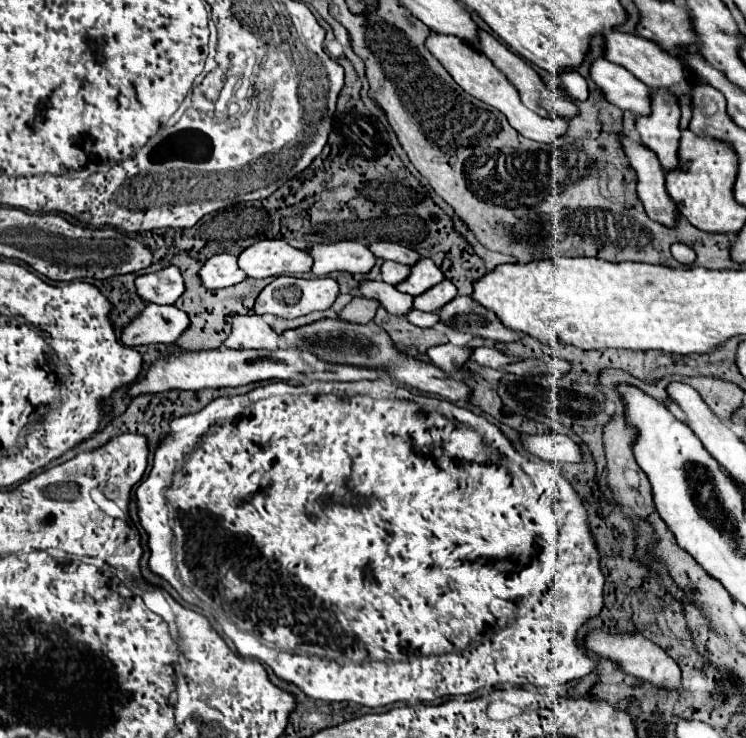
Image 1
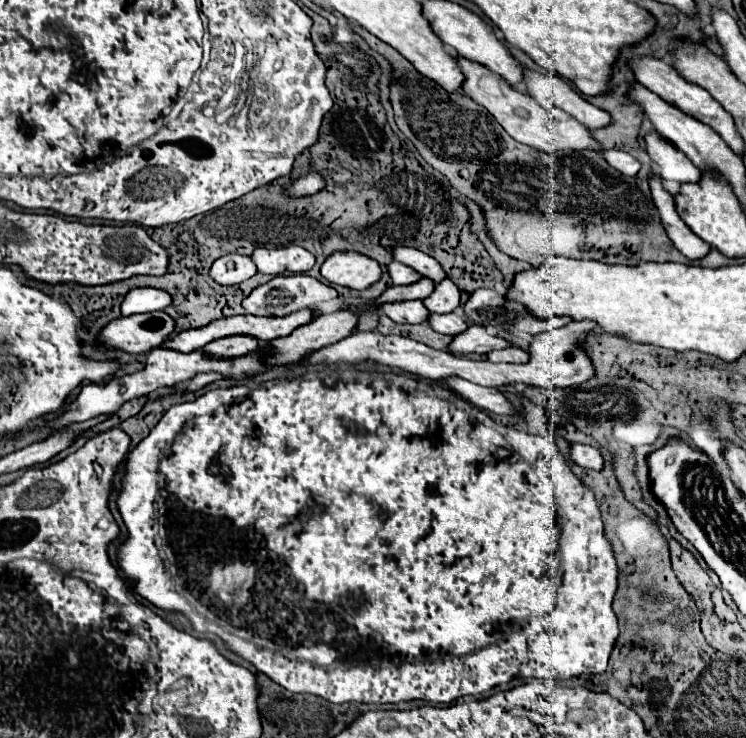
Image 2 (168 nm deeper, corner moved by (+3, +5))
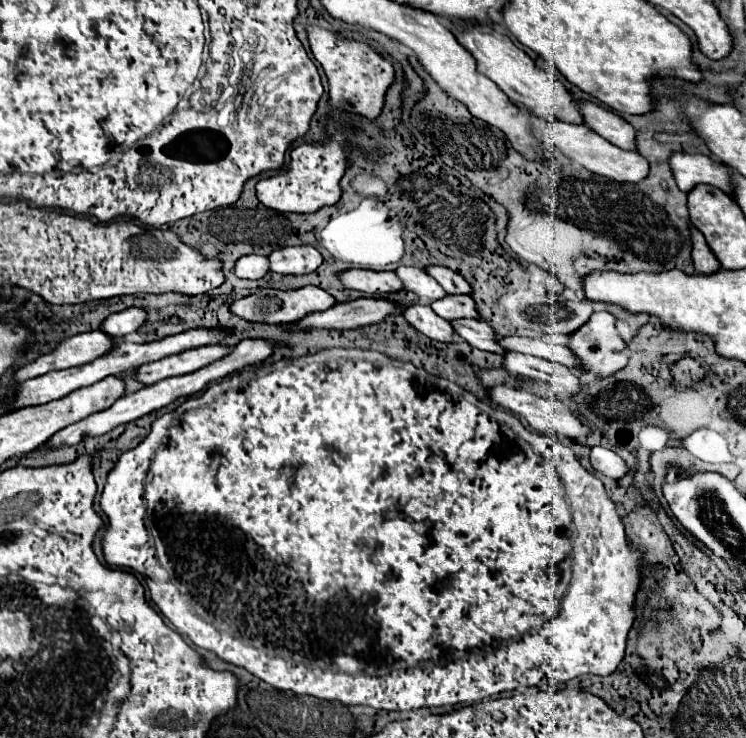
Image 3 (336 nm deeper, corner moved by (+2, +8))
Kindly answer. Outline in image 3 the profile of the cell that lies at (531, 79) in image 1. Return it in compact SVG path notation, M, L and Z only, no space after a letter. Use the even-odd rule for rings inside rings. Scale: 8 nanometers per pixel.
M577 101L579 107L581 107L581 113L583 117L587 119L587 127L593 129L595 133L599 133L601 137L607 137L613 145L621 147L621 149L635 149L635 129L617 113L601 107L601 105L595 105L595 103L589 103L589 101Z

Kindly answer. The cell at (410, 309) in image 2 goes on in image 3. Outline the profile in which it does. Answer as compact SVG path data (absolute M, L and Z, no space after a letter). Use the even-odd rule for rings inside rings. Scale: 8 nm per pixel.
M413 305L405 311L405 319L425 337L441 343L453 343L455 341L455 331L449 321L441 319L435 315L435 311L429 305Z

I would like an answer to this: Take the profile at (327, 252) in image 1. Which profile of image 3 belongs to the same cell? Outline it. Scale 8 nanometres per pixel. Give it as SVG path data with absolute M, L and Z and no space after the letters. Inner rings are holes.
M351 269L341 275L345 287L363 291L367 295L381 293L397 293L403 289L403 283L397 279L393 271L367 271L367 269Z

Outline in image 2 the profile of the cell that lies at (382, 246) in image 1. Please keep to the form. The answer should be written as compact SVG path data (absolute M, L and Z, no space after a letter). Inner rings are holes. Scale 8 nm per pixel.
M398 246L398 248L390 248L390 252L392 252L394 260L398 260L398 262L410 266L410 268L414 268L414 270L420 272L422 276L432 278L436 284L446 276L444 270L442 270L442 266L440 266L432 256L428 256L428 254L420 252L420 250Z

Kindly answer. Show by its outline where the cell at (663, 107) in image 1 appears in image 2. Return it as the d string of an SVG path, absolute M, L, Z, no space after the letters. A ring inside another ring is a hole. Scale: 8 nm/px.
M648 132L644 136L646 152L652 162L658 166L658 174L662 180L676 180L676 182L698 182L700 170L694 168L690 158L682 154L672 142L662 138L658 132Z

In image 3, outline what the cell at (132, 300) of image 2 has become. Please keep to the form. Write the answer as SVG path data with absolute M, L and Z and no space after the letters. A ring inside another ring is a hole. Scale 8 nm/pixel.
M131 307L131 309L125 309L121 313L113 313L109 315L103 325L101 325L101 331L107 333L111 339L121 339L133 331L137 331L143 321L147 319L147 313L143 309L137 309L137 307Z

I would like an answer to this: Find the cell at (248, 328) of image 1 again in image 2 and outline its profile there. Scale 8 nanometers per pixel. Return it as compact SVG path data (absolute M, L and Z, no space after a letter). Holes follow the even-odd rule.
M234 334L234 338L218 338L216 342L206 344L202 350L218 358L236 358L258 350L258 346L260 346L258 338L246 338L246 334Z

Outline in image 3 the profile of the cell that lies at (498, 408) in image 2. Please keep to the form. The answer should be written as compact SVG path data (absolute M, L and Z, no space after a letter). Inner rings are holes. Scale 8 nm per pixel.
M497 385L489 391L491 395L491 401L493 403L499 403L503 405L505 409L509 409L511 413L515 415L521 415L535 431L553 431L557 435L565 435L573 441L583 441L585 437L589 437L593 433L593 429L589 425L583 425L575 415L573 411L569 409L569 405L565 405L563 401L559 399L545 399L545 397L537 397L529 391L523 391L523 389L513 389L513 387L505 387L505 385Z

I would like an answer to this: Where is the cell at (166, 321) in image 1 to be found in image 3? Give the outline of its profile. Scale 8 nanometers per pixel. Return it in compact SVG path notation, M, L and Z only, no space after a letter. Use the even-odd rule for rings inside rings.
M99 329L91 331L91 333L81 333L81 335L61 341L53 351L37 357L33 363L19 367L13 377L17 383L21 383L27 379L45 375L47 371L85 365L85 363L95 361L99 355L109 353L113 345L115 345L115 341L109 339L109 335L105 335Z

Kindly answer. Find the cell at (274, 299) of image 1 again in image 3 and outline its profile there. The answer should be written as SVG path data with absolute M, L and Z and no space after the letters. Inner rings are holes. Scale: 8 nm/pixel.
M303 287L303 289L297 289L297 291L275 291L275 289L263 289L259 293L253 293L249 297L243 297L239 299L237 303L231 305L231 313L245 319L245 321L251 321L251 323L267 323L267 325L289 325L289 323L297 323L299 319L303 319L305 315L309 313L315 313L315 311L327 311L335 305L335 299L319 289L319 287Z

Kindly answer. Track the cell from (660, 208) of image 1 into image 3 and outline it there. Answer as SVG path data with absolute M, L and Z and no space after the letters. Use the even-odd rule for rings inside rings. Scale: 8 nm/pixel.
M693 227L691 229L691 239L693 239L693 265L697 269L697 273L703 273L703 275L711 275L711 273L717 273L721 269L719 261L715 259L715 255L711 253L709 245L705 243L705 237Z

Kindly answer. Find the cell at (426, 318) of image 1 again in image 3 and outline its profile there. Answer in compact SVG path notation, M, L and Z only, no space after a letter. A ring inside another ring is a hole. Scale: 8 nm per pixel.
M457 319L451 325L461 339L465 339L469 345L473 345L481 351L491 351L491 353L499 353L499 355L507 353L507 349L499 343L499 337L489 323L475 321L475 319Z

